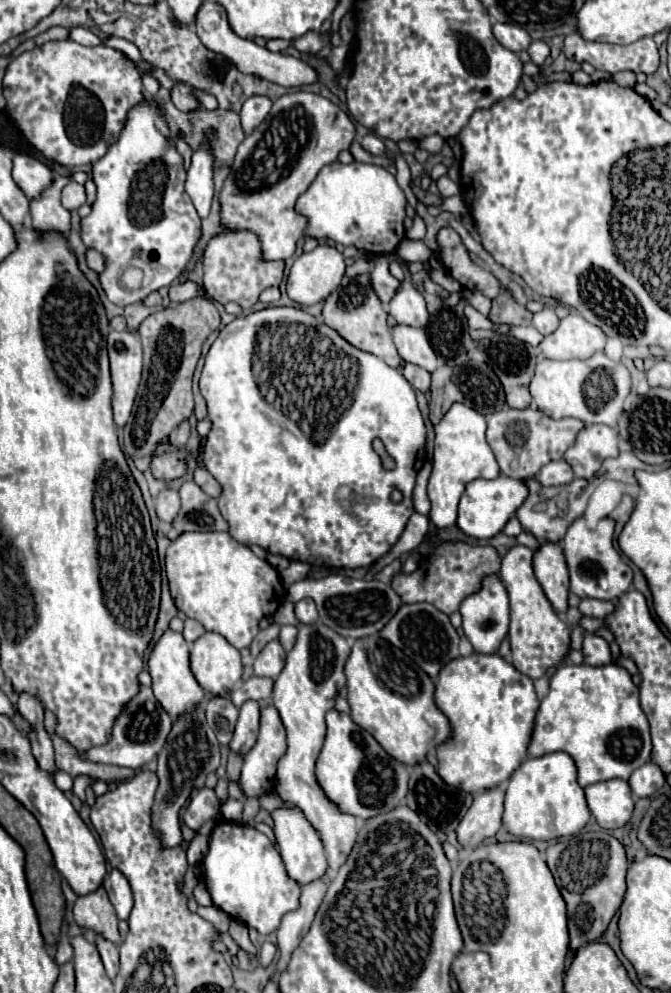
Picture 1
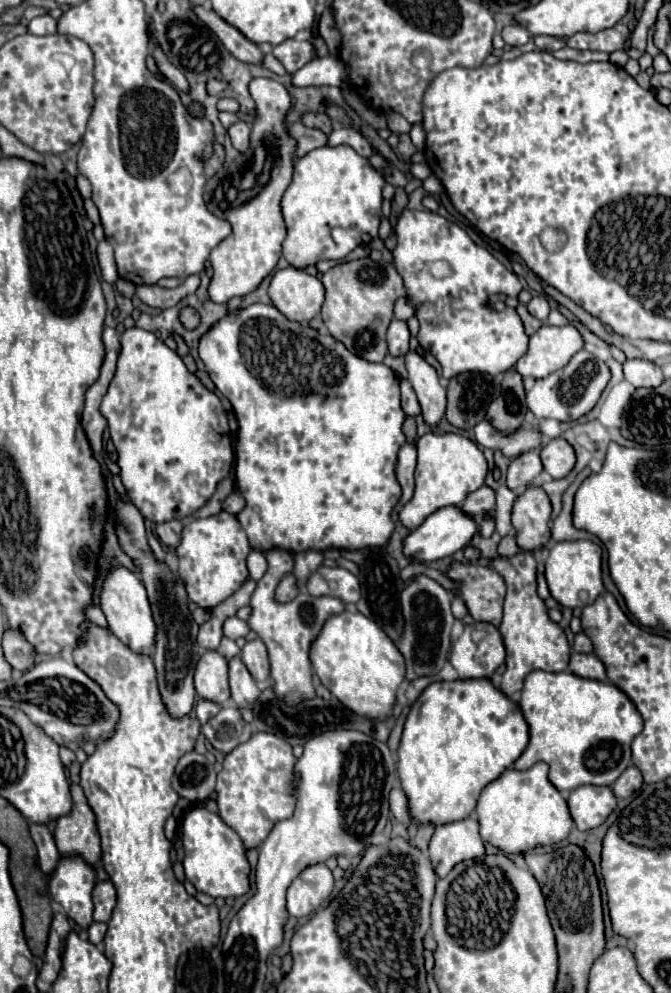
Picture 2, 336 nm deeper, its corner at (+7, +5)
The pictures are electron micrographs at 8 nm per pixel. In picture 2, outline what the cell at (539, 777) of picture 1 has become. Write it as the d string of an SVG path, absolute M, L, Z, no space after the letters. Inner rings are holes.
M535 764L529 770L505 770L497 780L485 786L477 802L477 818L481 824L481 838L505 854L527 852L535 846L561 842L573 828L567 800L549 780L549 766Z

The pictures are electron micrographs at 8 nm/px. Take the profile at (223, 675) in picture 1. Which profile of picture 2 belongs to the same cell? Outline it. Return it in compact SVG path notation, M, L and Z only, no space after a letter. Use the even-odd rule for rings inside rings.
M207 650L195 670L195 690L201 698L225 704L229 698L227 660L217 650Z

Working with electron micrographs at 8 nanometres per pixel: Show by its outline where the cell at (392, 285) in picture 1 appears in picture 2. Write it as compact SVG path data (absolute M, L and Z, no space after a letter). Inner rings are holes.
M399 298L395 302L395 318L409 320L413 314L415 314L415 308L413 308L413 304L407 298Z

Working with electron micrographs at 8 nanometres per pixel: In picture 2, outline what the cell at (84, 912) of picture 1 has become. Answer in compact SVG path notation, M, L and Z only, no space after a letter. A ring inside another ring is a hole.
M71 784L73 810L61 816L55 826L55 842L61 856L81 856L89 866L101 860L101 844L95 826L95 816L85 800L79 784Z

